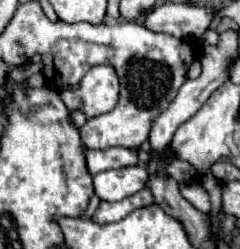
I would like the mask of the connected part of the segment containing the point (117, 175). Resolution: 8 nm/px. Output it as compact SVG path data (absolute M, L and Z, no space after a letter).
M142 167L110 169L94 175L94 191L102 201L122 201L148 183L148 171Z

